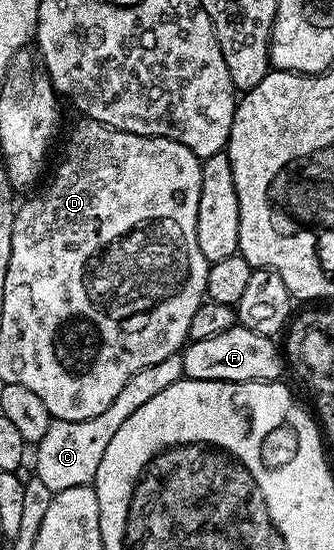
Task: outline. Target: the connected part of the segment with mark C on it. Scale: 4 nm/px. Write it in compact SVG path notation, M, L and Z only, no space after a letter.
M181 354L169 355L164 357L164 361L156 361L156 365L148 365L148 369L140 369L140 373L131 377L124 389L120 389L116 401L112 401L112 405L108 405L108 409L104 409L100 417L92 417L88 421L54 419L48 433L36 445L38 460L32 463L32 467L36 472L37 482L42 482L50 493L93 484L96 469L100 469L100 457L104 457L104 449L108 449L116 429L120 429L120 425L124 425L124 421L128 421L128 417L132 417L132 413L140 409L140 405L183 377Z

